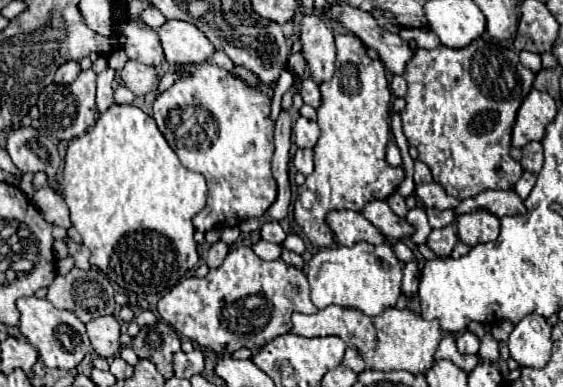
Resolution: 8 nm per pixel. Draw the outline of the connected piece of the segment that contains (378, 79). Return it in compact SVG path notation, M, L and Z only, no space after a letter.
M335 35L337 45L337 63L335 73L329 81L319 85L321 89L321 105L317 107L317 123L321 127L321 137L315 145L315 171L307 177L301 191L315 193L317 201L309 209L305 209L299 201L295 203L295 223L305 231L307 239L315 247L333 245L333 233L325 225L325 213L331 209L353 209L361 211L363 205L371 199L387 199L401 185L405 173L403 167L389 167L385 163L385 147L389 141L389 107L391 107L391 89L385 77L385 67L381 61L371 59L367 55L367 45L357 35Z

